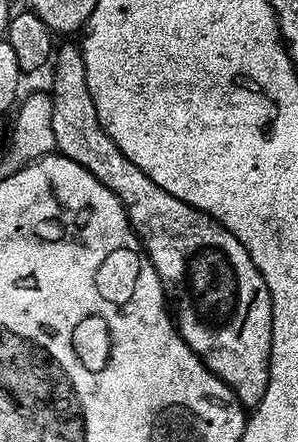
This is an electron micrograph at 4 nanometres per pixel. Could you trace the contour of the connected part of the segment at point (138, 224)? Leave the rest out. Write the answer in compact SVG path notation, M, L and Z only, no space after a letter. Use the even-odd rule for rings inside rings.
M73 40L62 41L65 43L56 47L55 61L52 63L51 132L55 132L56 153L83 164L83 168L87 168L87 172L91 172L95 180L115 192L127 212L133 231L141 241L141 247L159 276L161 289L171 299L171 306L175 311L175 325L182 340L197 353L201 363L212 374L219 376L219 380L223 380L233 389L242 406L257 406L259 400L263 400L263 392L267 392L273 327L271 296L259 268L255 268L247 248L243 248L243 244L239 244L239 240L235 240L235 236L231 236L227 228L223 228L202 210L183 204L183 200L175 200L171 192L163 192L163 188L159 188L159 184L155 184L151 176L144 174L140 168L135 168L135 164L131 164L131 160L127 160L127 156L119 152L111 136L107 136L99 124L93 97L87 88L81 47L76 41L69 41Z

